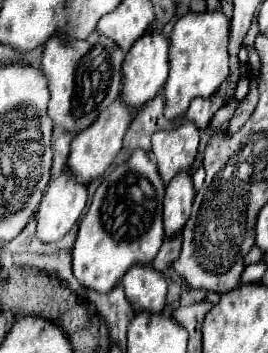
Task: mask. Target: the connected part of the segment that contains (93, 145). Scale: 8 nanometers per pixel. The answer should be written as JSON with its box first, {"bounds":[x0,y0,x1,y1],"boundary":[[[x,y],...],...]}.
{"bounds":[68,101,132,185],"boundary":[[[114,101],[94,121],[94,125],[90,125],[90,129],[84,129],[82,133],[78,133],[74,137],[74,141],[70,143],[68,169],[70,169],[72,177],[78,183],[86,185],[86,183],[90,183],[90,181],[94,181],[94,179],[98,179],[98,177],[102,177],[106,173],[106,169],[112,165],[118,151],[122,149],[122,139],[124,139],[124,133],[128,131],[128,127],[130,127],[130,121],[132,121],[132,111],[122,101]]]}

